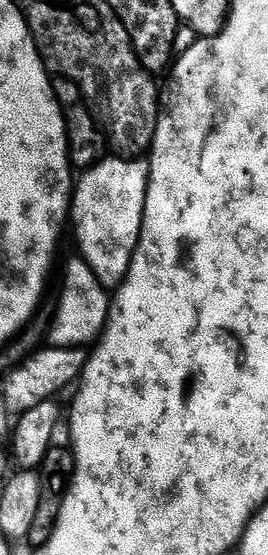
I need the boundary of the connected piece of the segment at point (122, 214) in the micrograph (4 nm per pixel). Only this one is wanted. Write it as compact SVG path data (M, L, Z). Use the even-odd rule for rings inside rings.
M120 155L101 159L75 182L70 210L71 228L76 228L83 264L92 266L100 284L109 291L120 288L132 262L144 222L144 204L148 194L147 160L123 161ZM96 257L104 265L96 262Z

